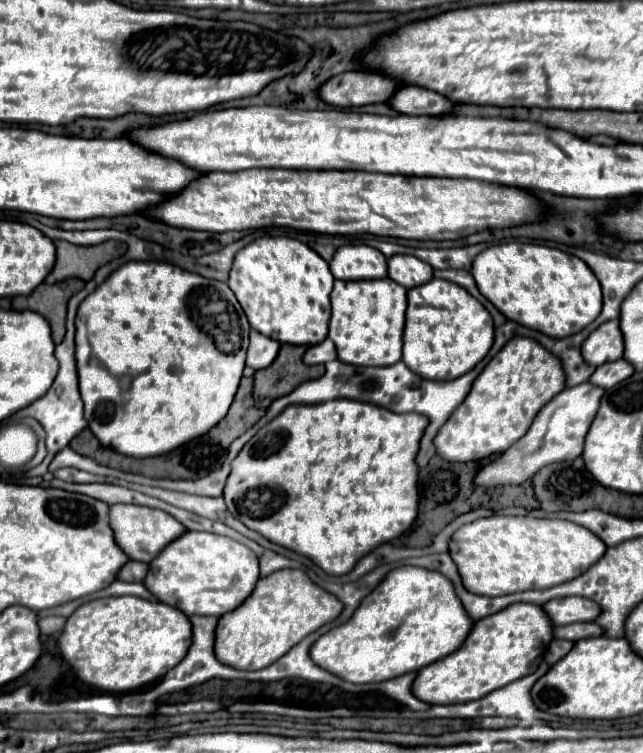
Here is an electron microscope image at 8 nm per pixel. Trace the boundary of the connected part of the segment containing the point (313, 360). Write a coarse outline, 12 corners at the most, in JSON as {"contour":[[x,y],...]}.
{"contour":[[330,338],[310,346],[304,362],[324,364],[336,360],[336,348]]}

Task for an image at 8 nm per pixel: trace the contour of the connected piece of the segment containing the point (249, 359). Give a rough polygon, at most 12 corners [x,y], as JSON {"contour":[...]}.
{"contour":[[252,330],[246,366],[274,362],[280,342]]}

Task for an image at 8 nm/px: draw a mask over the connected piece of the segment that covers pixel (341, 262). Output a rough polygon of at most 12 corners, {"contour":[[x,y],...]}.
{"contour":[[366,244],[340,246],[330,272],[340,280],[386,276],[386,258]]}

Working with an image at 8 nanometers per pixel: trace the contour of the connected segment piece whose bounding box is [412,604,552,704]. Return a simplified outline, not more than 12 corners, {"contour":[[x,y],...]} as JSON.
{"contour":[[540,606],[474,622],[424,666],[426,704],[480,700],[538,668],[552,640]]}

